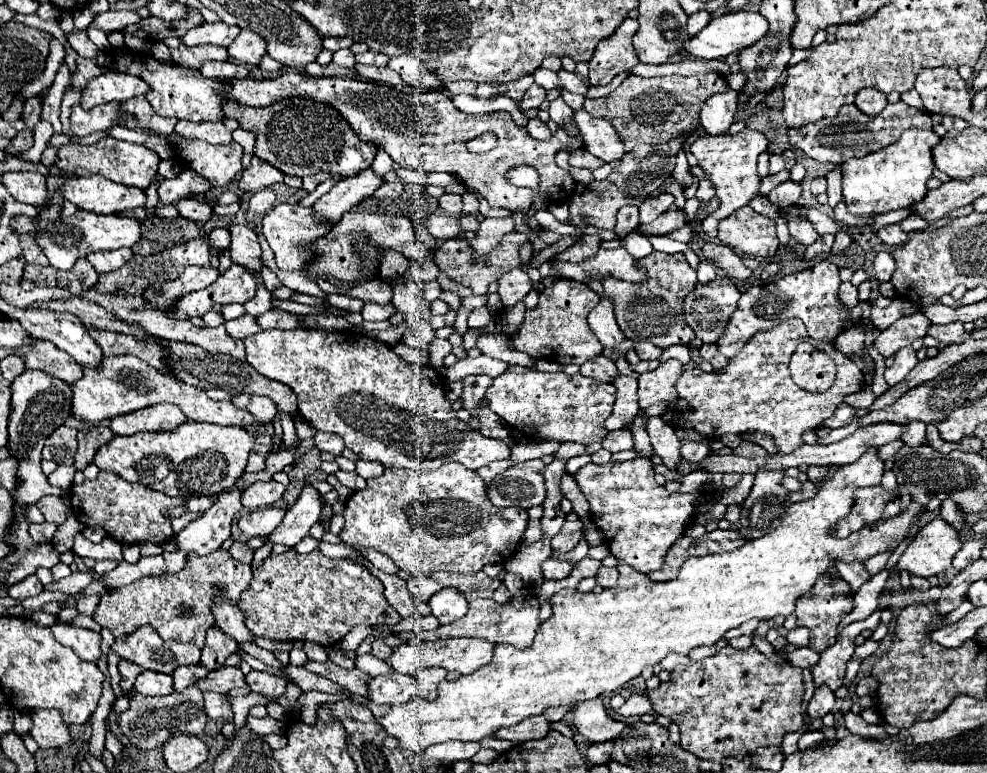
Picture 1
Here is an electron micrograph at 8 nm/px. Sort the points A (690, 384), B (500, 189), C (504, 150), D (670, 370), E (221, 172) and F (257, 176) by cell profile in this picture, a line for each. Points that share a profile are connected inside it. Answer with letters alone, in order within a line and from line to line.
A
B C
D
E
F

